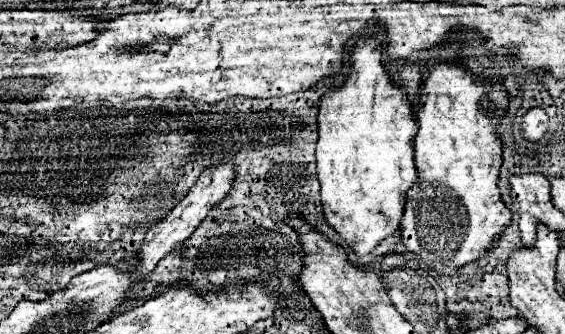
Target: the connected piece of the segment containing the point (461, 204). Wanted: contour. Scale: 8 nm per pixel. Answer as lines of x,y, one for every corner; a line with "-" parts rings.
436,65
420,89
420,107
416,113
418,135
414,139
414,163
418,181
406,195
404,217
400,223
406,251
418,255
440,275
452,277
462,265
478,261
496,245
500,233
510,225
512,213
500,199
498,171
502,165
502,143
494,133
494,119
504,115
508,93
502,85
480,83
466,69
456,65

